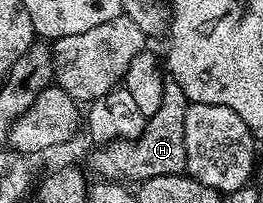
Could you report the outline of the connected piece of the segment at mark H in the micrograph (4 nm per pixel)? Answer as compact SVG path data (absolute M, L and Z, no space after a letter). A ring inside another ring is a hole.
M164 75L163 81L165 94L161 98L161 106L157 106L157 114L149 117L143 133L136 140L110 140L94 149L90 171L95 171L99 180L142 182L154 176L182 176L186 173L185 114L189 102L173 77Z

